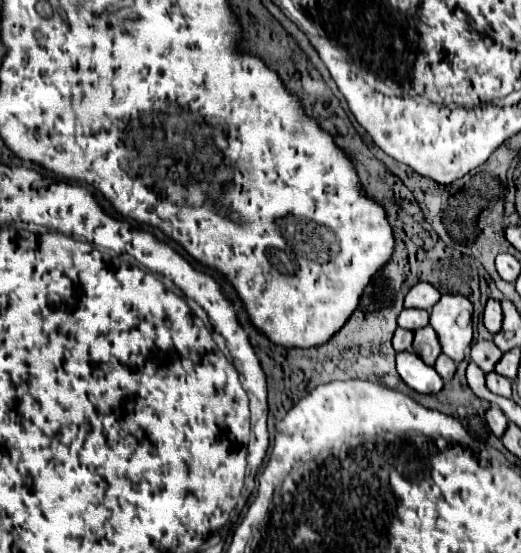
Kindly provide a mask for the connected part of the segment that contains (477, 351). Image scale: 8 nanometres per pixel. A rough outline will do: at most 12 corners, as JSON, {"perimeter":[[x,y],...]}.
{"perimeter":[[478,340],[470,350],[472,362],[484,372],[494,372],[500,348]]}

